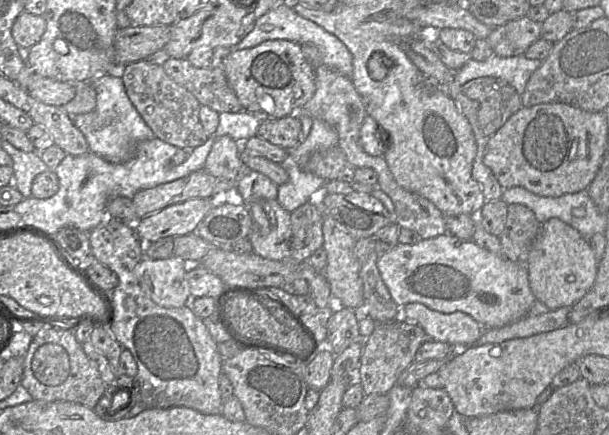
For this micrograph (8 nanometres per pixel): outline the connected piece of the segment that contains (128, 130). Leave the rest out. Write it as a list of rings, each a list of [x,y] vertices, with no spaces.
[[[121,70],[97,76],[91,84],[96,91],[96,107],[89,113],[72,115],[72,122],[84,135],[90,153],[108,162],[125,162],[133,157],[140,142],[155,136],[128,98]]]

